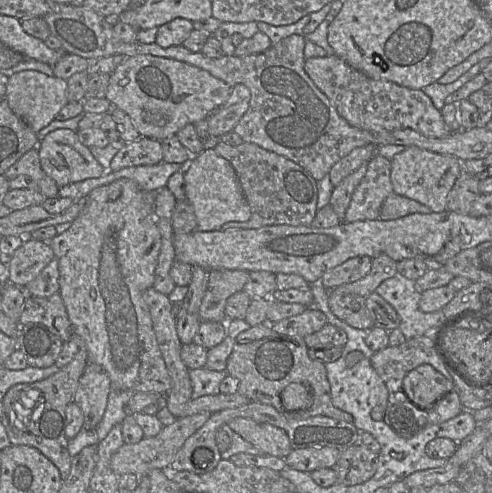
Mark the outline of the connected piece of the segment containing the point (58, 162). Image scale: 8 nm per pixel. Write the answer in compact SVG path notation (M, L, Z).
M57 129L36 145L44 172L60 188L105 174L105 169L83 145L76 131Z

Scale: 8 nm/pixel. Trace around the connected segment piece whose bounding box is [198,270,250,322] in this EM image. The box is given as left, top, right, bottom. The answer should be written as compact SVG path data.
M244 270L209 271L207 289L198 311L201 322L226 320L226 300L236 292L243 290L249 279L249 274Z

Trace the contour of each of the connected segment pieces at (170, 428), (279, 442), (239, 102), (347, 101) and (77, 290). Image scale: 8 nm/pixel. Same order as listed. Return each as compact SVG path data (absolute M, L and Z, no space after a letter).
M199 413L187 417L178 417L172 424L163 426L162 430L153 437L143 437L136 444L123 444L110 458L112 471L120 476L135 474L143 476L153 469L167 470L176 453L184 442L208 420L212 413Z
M236 418L228 427L263 454L285 459L292 448L284 430L268 423L257 423L246 418Z
M236 84L231 89L228 100L209 115L209 137L221 137L233 131L236 124L249 108L250 90L243 84Z
M337 55L308 58L304 69L339 115L353 127L387 131L411 129L428 138L446 138L452 133L441 112L422 89L410 89L390 81L372 79Z
M127 178L99 186L83 200L84 207L70 228L44 242L52 248L58 260L59 294L72 332L85 343L88 363L95 363L104 369L111 389L165 396L172 387L172 379L157 343L149 308L143 299L144 291L153 287L162 243L154 217L154 194L141 190Z

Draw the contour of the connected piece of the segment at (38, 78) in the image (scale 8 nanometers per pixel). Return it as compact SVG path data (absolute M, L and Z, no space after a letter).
M22 70L9 77L6 100L11 110L37 133L56 120L57 113L68 103L67 81L36 70Z

